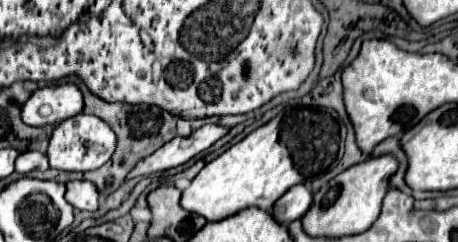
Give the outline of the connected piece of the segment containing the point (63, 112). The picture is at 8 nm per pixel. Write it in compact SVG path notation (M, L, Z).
M57 84L35 90L21 106L21 120L29 126L57 124L83 110L83 96L75 84Z

